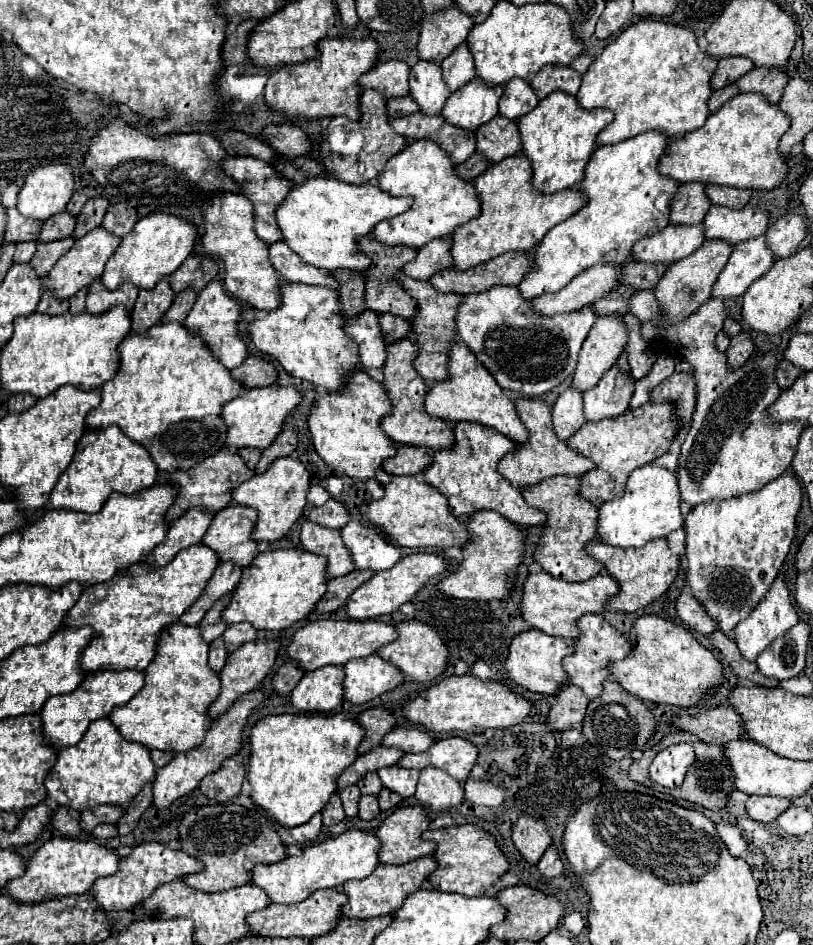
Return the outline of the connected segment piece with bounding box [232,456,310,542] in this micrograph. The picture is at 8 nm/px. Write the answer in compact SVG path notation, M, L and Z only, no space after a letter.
M288 456L288 458L278 458L264 474L256 474L254 478L240 484L232 492L232 498L240 506L250 506L258 510L258 524L252 536L256 540L274 542L274 540L280 540L302 516L308 488L310 488L310 472L304 468L300 460L294 460Z

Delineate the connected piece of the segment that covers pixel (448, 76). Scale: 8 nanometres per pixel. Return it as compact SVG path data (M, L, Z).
M464 42L448 58L442 60L442 70L444 82L452 92L462 88L476 76L476 70L472 66L472 54L468 54L468 46L464 46Z

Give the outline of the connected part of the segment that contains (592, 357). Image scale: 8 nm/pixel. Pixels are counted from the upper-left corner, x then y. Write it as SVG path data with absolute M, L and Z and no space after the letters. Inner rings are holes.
M622 314L600 316L598 322L592 326L582 350L580 362L574 372L574 388L588 390L596 386L604 372L608 372L628 342L628 330L624 326Z

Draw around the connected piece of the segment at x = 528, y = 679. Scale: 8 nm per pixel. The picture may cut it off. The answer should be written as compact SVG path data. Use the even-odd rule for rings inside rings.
M528 630L528 632L514 636L514 640L510 644L510 654L508 654L508 660L504 666L516 684L520 684L532 692L538 692L538 694L554 696L562 690L564 684L568 684L568 674L562 668L562 660L572 654L574 654L574 646L570 642L566 644L566 640L548 636L540 630Z

